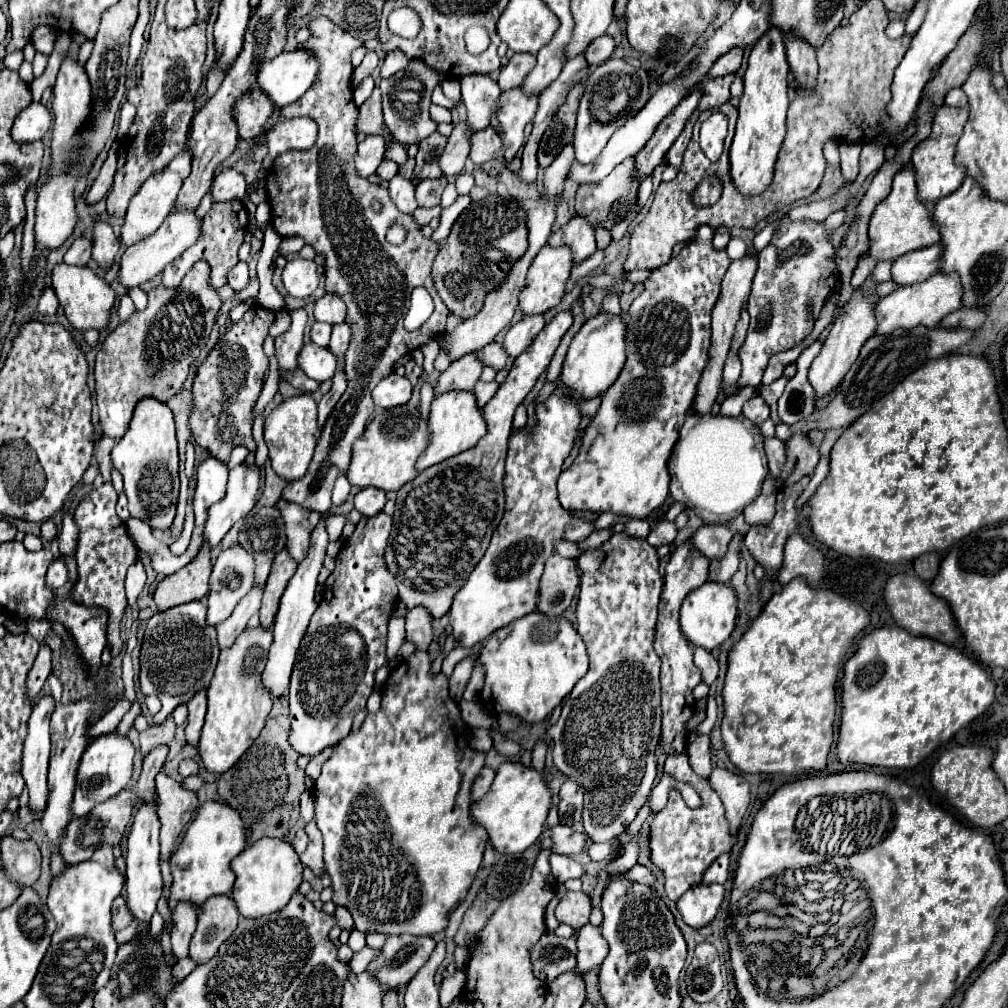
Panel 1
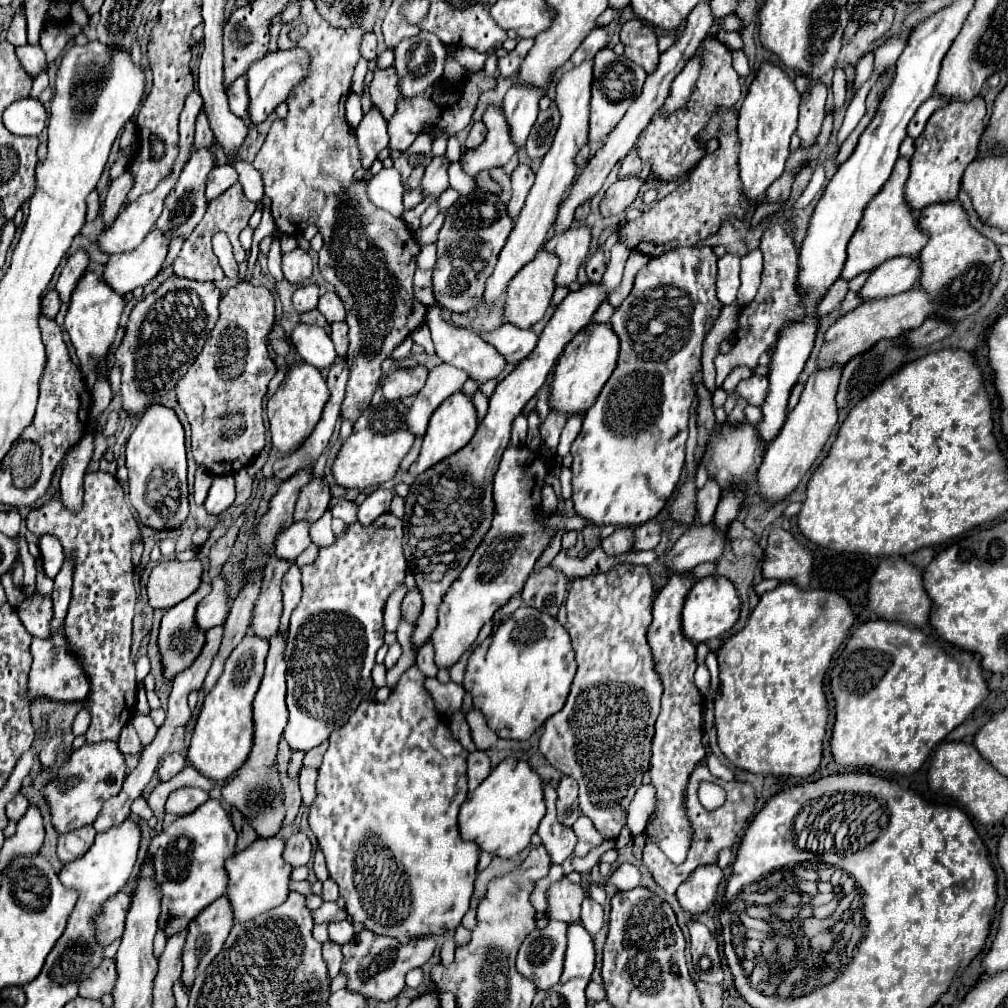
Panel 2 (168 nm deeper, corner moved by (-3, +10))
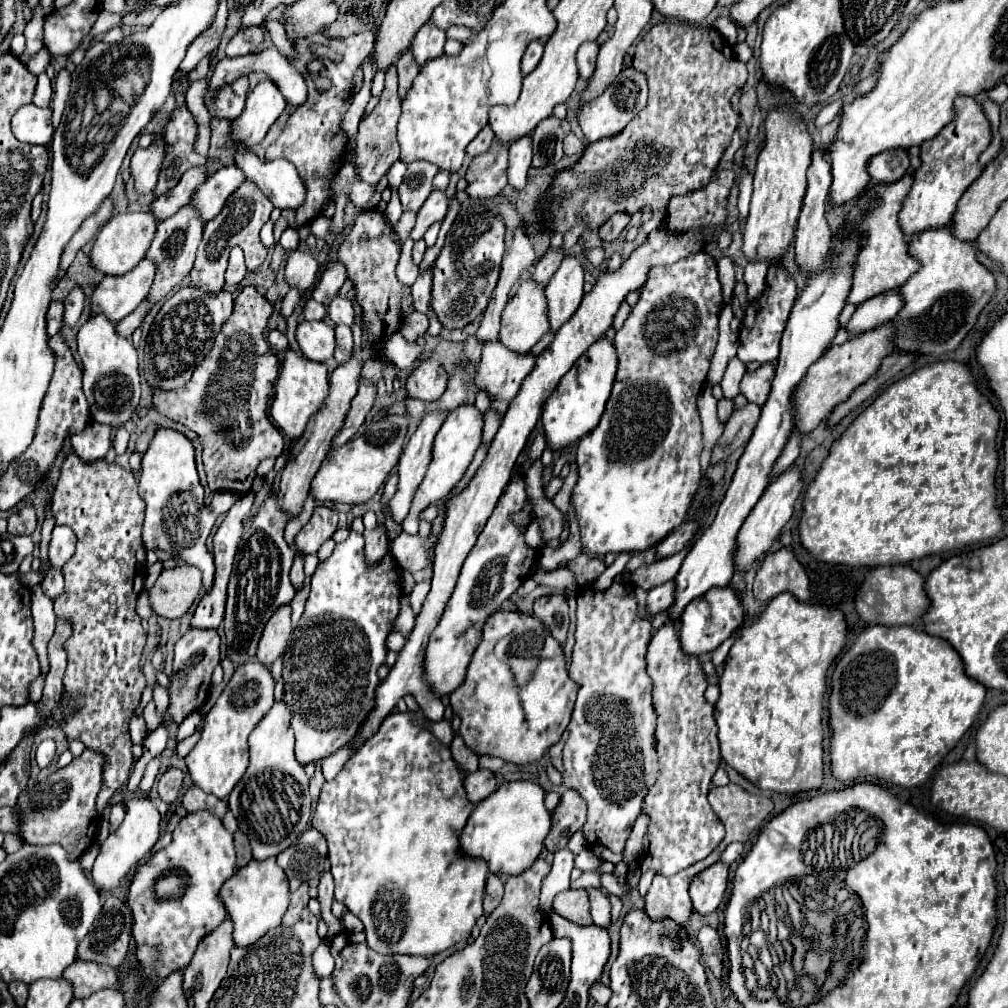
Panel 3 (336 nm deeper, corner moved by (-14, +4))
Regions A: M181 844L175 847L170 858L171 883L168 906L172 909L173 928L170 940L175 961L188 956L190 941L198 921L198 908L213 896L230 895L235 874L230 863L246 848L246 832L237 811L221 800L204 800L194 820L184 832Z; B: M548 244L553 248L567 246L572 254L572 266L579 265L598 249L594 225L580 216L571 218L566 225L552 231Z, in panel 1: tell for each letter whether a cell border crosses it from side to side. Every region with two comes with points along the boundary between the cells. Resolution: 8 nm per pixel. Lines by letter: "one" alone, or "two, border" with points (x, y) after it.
A: two, border (197, 908), (188, 902), (182, 901), (172, 910)
B: one

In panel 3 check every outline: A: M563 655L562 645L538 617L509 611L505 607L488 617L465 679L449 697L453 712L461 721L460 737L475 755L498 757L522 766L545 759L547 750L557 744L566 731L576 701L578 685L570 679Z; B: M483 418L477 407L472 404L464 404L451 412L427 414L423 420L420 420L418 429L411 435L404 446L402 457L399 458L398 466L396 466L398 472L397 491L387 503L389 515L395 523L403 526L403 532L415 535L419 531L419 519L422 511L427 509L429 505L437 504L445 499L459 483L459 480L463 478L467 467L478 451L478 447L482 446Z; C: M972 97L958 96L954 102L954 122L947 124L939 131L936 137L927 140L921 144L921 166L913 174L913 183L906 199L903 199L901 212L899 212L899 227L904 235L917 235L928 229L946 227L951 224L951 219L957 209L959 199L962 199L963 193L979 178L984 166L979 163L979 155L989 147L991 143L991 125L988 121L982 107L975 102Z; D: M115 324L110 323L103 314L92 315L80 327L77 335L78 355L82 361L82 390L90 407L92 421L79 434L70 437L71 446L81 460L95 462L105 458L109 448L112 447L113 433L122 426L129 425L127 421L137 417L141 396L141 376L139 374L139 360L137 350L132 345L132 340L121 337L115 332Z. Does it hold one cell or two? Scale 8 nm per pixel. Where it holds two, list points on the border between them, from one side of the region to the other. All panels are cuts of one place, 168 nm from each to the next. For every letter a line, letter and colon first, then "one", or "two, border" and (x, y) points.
A: one
B: two, border (448, 412), (436, 432), (430, 450), (430, 460), (402, 525)
C: one
D: two, border (92, 421), (107, 424), (113, 432)

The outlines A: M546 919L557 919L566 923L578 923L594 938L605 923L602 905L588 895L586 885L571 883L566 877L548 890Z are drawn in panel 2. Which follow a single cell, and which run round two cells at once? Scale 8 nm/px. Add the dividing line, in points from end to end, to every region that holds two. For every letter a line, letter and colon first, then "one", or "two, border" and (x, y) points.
A: two, border (587, 894), (580, 905), (581, 921)

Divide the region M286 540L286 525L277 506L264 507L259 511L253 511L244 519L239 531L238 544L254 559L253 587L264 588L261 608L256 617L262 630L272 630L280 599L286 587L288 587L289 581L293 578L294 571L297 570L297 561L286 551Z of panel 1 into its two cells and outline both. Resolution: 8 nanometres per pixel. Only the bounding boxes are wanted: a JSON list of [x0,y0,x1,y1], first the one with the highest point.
[[238,506,286,588],[256,550,297,630]]

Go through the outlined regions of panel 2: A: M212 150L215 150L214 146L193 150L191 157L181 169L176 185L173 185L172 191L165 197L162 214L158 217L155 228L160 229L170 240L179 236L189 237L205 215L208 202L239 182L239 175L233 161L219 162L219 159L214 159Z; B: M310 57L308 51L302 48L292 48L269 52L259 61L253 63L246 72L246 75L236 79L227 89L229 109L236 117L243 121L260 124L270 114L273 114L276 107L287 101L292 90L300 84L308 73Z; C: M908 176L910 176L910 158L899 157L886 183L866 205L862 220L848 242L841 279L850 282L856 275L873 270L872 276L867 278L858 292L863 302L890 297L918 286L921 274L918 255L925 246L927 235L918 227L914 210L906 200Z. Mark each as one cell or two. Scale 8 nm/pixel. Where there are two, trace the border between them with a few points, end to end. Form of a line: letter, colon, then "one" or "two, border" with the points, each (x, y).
A: two, border (218, 161), (207, 175), (205, 183), (204, 193), (209, 201)
B: two, border (245, 75), (248, 98), (249, 121)
C: two, border (917, 257), (907, 255), (892, 257), (873, 270)

